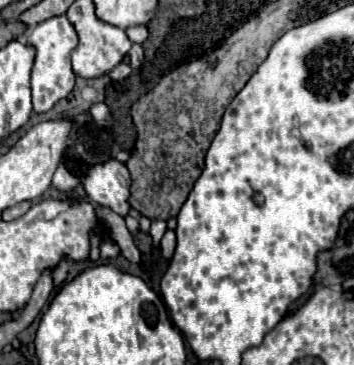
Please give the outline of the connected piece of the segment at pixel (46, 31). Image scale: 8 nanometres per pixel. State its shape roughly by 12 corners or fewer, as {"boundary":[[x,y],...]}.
{"boundary":[[67,16],[31,30],[33,112],[49,112],[75,86]]}

